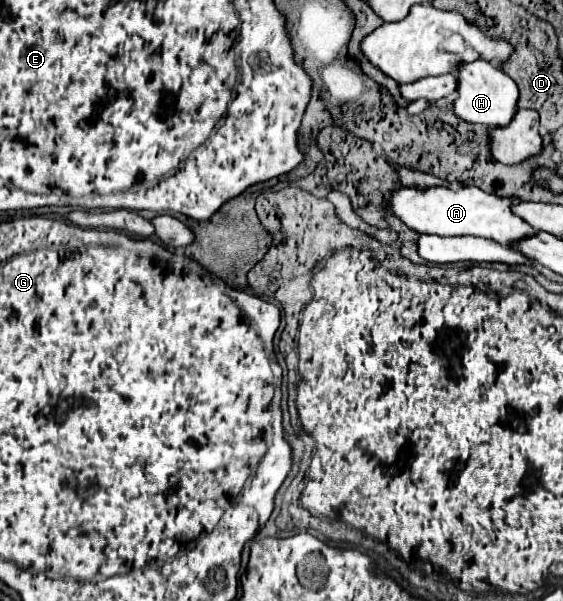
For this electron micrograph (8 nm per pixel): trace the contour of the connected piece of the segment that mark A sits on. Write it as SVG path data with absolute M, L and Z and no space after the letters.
M476 186L468 188L430 188L430 190L416 190L416 188L400 188L390 194L388 208L410 228L420 234L438 234L438 236L480 236L500 242L502 246L516 244L524 238L536 236L536 230L522 220L518 214L512 212L520 198L516 196L496 196L488 194Z

